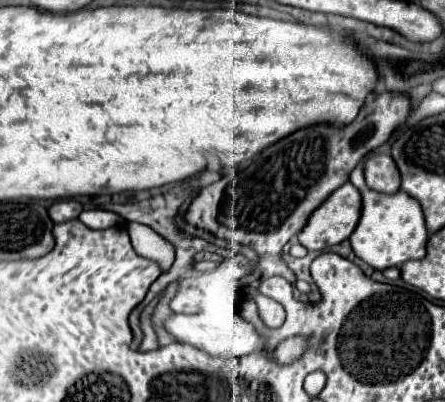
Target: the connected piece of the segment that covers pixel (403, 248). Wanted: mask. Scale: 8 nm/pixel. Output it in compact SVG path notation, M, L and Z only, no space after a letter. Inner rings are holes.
M363 164L355 166L349 180L363 194L361 220L349 238L353 252L363 262L373 266L375 270L387 270L391 266L401 266L407 260L421 260L427 254L429 232L427 232L419 202L415 202L415 198L411 198L407 192L395 192L389 196L389 194L379 194L375 190L369 190L363 178Z

